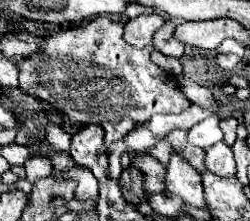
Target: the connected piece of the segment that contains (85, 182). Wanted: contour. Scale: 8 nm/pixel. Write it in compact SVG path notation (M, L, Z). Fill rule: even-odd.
M73 167L69 171L51 171L51 177L59 179L59 181L75 181L75 199L77 201L87 201L91 199L93 203L97 203L97 195L99 195L99 185L97 179L91 171L87 171L85 167Z

